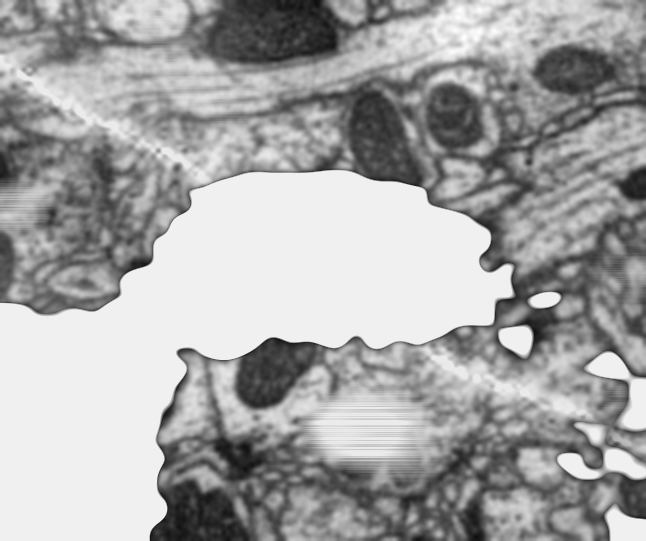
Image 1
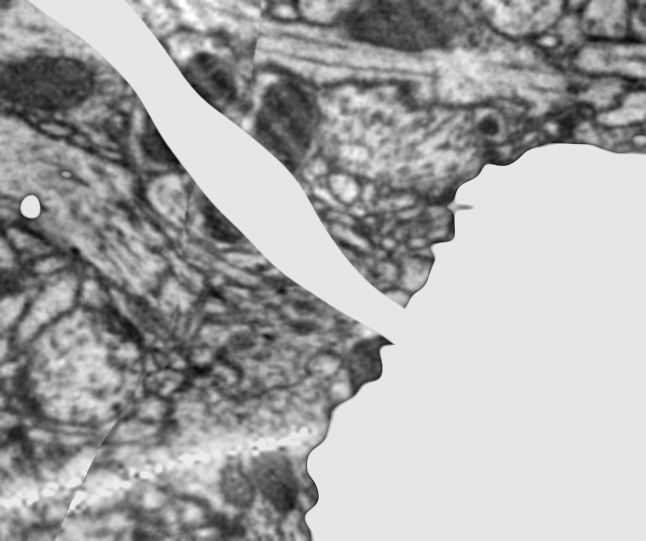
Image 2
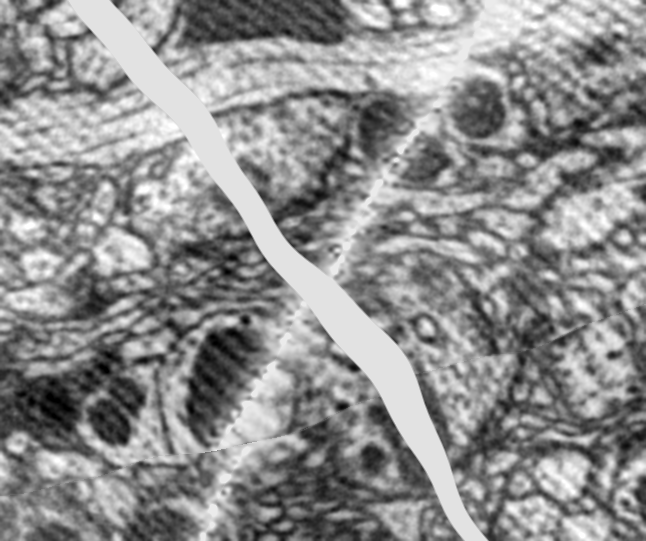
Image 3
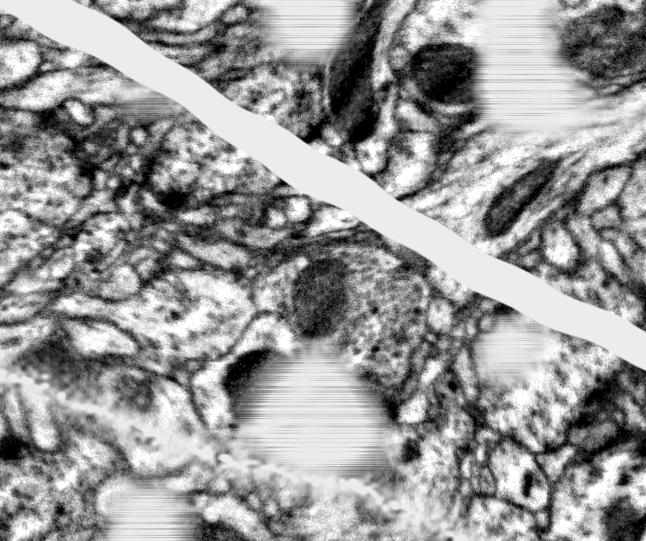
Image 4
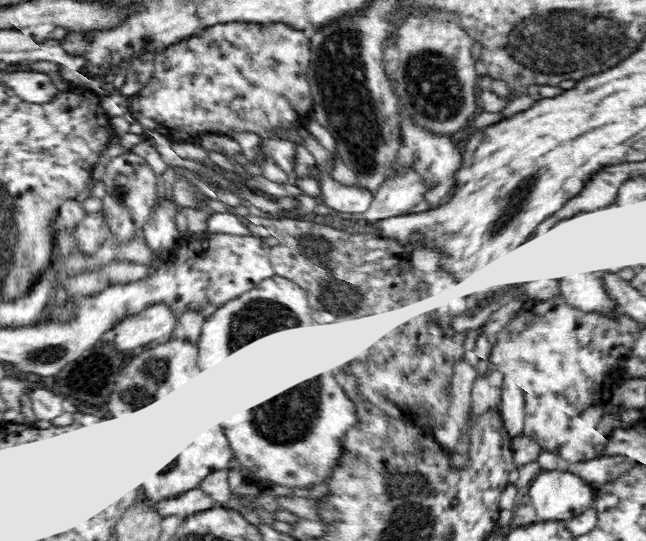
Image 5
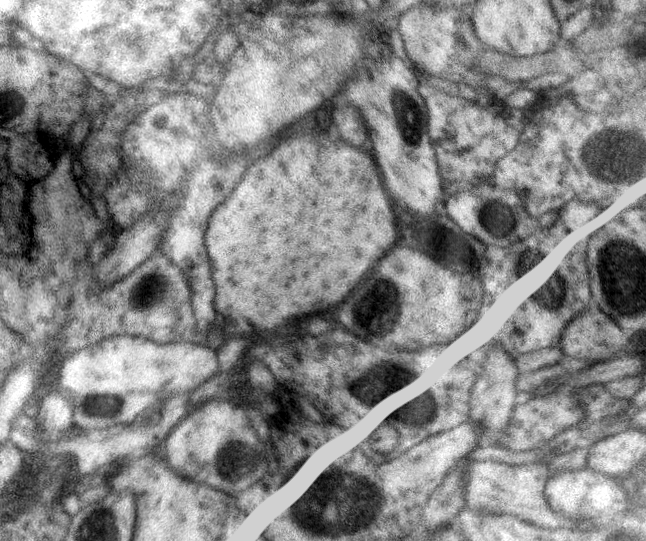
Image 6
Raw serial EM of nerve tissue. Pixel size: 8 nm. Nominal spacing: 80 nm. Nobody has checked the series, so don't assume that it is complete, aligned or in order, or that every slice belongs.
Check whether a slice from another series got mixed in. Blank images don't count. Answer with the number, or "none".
6

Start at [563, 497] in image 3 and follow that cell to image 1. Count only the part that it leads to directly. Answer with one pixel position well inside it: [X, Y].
[542, 465]

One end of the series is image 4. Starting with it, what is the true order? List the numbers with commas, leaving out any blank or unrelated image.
4, 5, 2, 1, 3

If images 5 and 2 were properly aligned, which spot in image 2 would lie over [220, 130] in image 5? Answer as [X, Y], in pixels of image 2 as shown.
[401, 179]

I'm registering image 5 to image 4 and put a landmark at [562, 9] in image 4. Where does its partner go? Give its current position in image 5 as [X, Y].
[505, 6]

